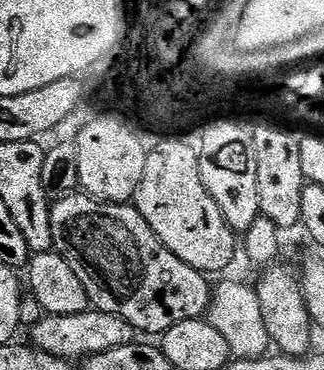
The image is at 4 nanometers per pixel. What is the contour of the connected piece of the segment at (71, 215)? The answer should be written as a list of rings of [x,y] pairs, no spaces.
[[[75,191],[67,197],[57,198],[50,206],[52,219],[53,252],[59,253],[68,266],[72,267],[87,292],[89,304],[108,315],[123,317],[139,334],[167,333],[176,323],[196,321],[205,318],[210,311],[212,285],[209,285],[207,274],[196,271],[184,263],[184,259],[176,259],[164,243],[148,225],[148,219],[140,215],[133,203],[117,205],[107,201],[97,201],[87,193]]]

